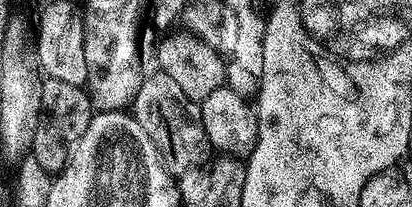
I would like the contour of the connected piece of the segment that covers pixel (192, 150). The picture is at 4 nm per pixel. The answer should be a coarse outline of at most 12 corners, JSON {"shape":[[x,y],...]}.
{"shape":[[160,71],[131,115],[170,173],[210,160],[201,106]]}

